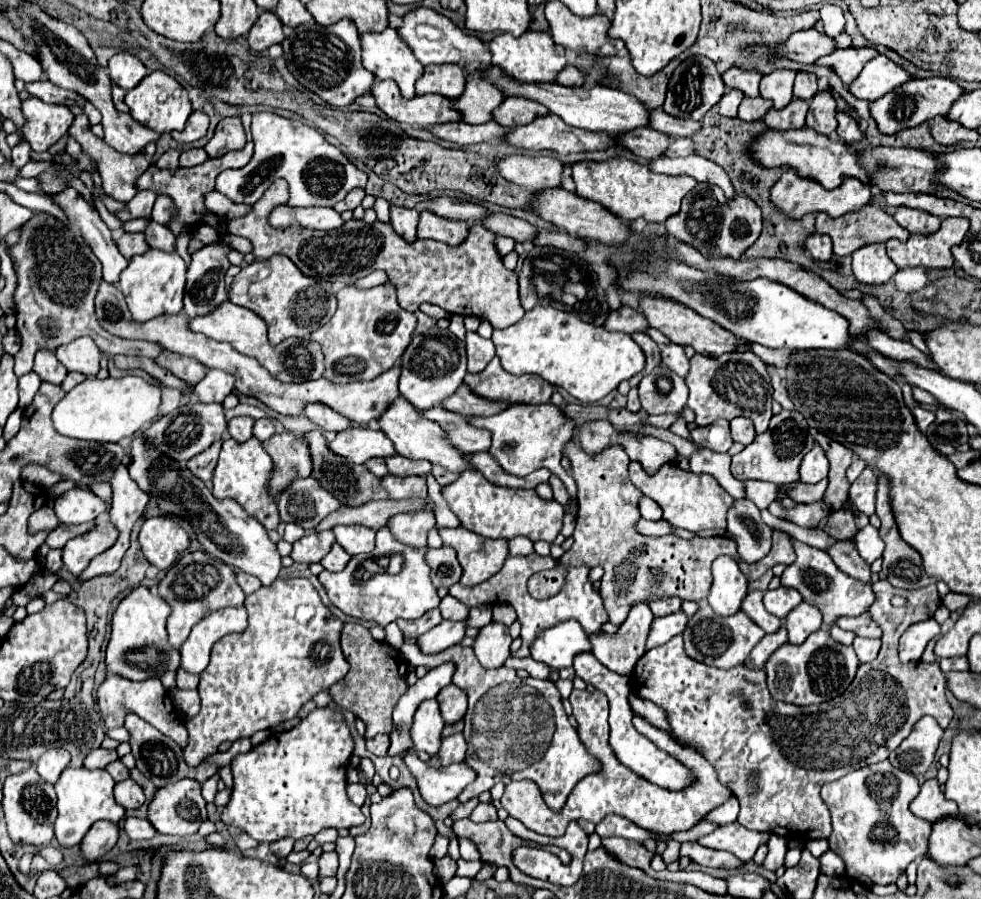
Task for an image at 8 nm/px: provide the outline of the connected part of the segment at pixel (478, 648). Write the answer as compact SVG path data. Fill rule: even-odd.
M490 623L480 629L478 639L474 641L474 653L484 669L498 669L510 657L512 637L508 627L502 623Z

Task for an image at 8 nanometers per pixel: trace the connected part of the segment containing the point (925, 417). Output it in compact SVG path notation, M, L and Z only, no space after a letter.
M916 405L916 407L912 409L912 413L916 415L914 419L918 421L918 429L920 429L922 433L926 433L926 429L928 429L928 421L934 421L934 419L936 419L936 413L924 409L922 405Z

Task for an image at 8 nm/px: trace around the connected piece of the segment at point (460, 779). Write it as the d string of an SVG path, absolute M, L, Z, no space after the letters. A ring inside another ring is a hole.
M414 749L406 751L404 761L412 771L412 775L418 779L420 793L430 805L444 805L456 799L464 791L464 787L476 779L474 769L468 767L466 763L432 769L418 759Z

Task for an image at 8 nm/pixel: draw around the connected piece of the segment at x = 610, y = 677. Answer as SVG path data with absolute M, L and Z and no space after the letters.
M590 651L574 657L574 669L576 669L578 677L582 677L586 683L594 685L596 689L600 689L608 695L608 701L610 701L610 745L612 745L620 763L624 763L636 775L640 775L640 777L644 777L644 779L648 779L660 787L666 787L666 789L682 789L682 787L692 783L690 771L686 771L686 767L680 761L666 755L662 749L658 749L652 741L648 741L644 735L640 735L634 729L632 709L628 703L628 695L630 695L630 683L628 681L630 679L626 675L606 671L606 667L602 667L602 663L598 663L598 659L594 659L594 655Z

